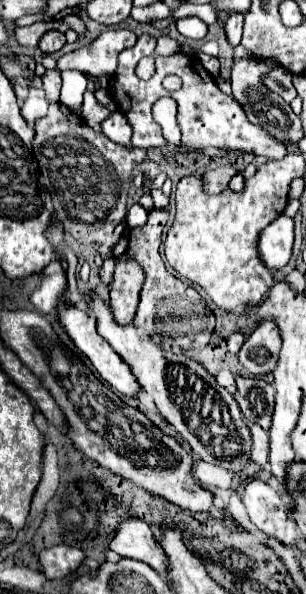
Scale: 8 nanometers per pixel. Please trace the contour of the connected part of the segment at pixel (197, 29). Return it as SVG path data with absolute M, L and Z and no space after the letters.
M187 16L177 20L177 30L189 40L201 40L207 36L207 24L197 16Z

